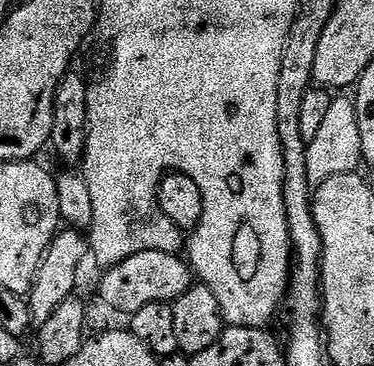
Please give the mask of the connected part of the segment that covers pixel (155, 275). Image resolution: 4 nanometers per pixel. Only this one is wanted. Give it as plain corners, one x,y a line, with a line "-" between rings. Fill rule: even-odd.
168,249
139,252
119,264
108,267
99,279
100,301
112,311
117,310
128,315
139,312
143,304
152,302
172,304
176,298
183,296
183,292
187,292
189,287
194,285
195,274
184,257
176,258
169,253

